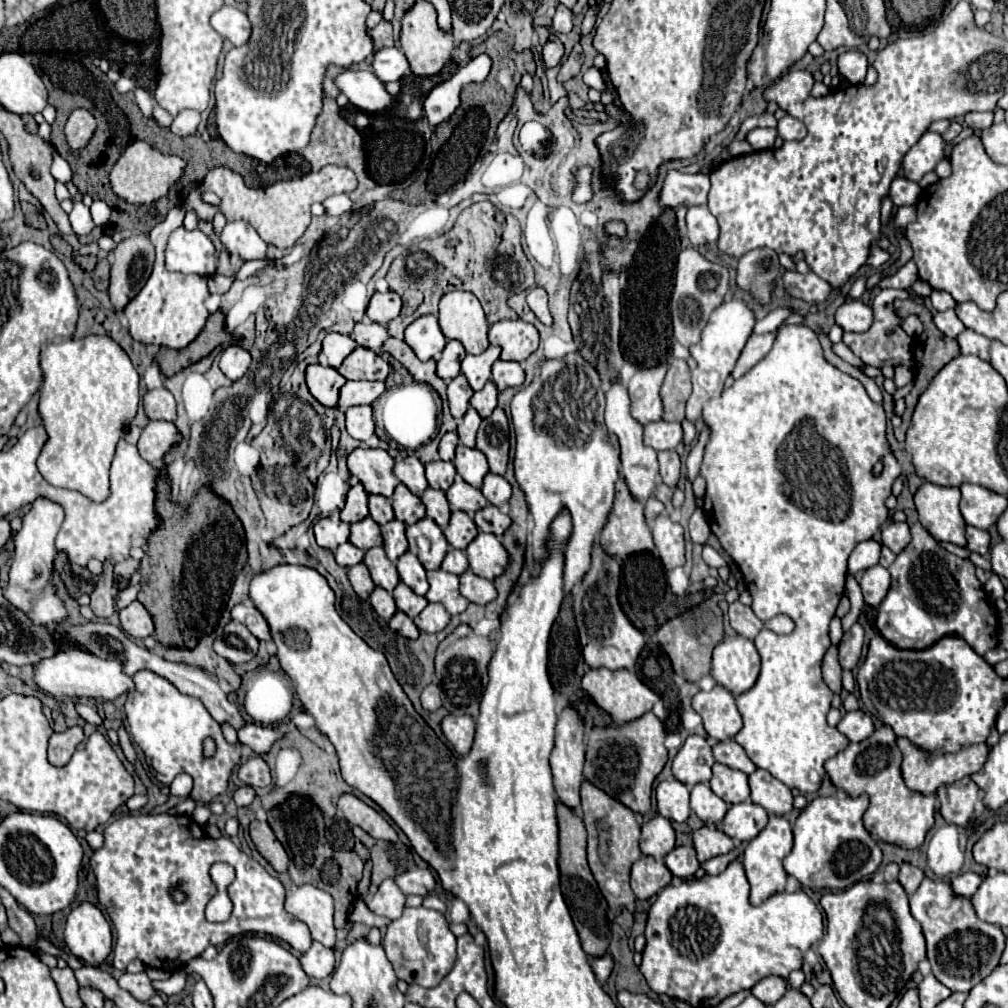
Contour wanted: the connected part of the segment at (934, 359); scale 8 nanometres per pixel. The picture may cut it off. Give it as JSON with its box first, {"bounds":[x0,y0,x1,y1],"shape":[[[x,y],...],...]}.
{"bounds":[895,298,959,444],"shape":[[[907,298],[907,300],[897,300],[897,304],[895,304],[895,308],[897,308],[897,314],[903,318],[903,316],[909,316],[911,312],[913,314],[917,314],[919,318],[921,318],[921,322],[923,322],[923,326],[925,326],[925,330],[923,330],[923,334],[921,334],[921,338],[919,338],[919,342],[915,342],[915,364],[917,364],[917,374],[915,374],[915,384],[913,384],[913,390],[907,394],[907,398],[905,398],[905,404],[907,404],[907,408],[905,408],[905,414],[901,416],[901,426],[899,428],[895,428],[895,438],[903,444],[903,440],[905,440],[905,432],[907,432],[907,428],[909,428],[909,422],[911,422],[911,414],[913,414],[913,408],[915,408],[915,404],[917,404],[917,398],[923,394],[923,390],[929,386],[929,382],[933,380],[933,376],[951,360],[951,358],[955,358],[957,354],[959,354],[959,344],[957,344],[957,340],[953,340],[953,338],[947,338],[943,332],[939,332],[937,330],[937,326],[933,324],[933,316],[931,316],[931,312],[929,312],[929,308],[925,306],[925,304],[917,304],[915,300],[911,300],[911,298]]]}

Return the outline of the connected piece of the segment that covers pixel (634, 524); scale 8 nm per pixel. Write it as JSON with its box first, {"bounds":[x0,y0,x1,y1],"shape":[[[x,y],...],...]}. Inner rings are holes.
{"bounds":[599,476,653,558],"shape":[[[619,476],[615,484],[615,502],[599,540],[605,544],[605,550],[617,558],[625,556],[625,552],[653,548],[651,528],[645,520],[645,504],[629,492],[623,476]]]}

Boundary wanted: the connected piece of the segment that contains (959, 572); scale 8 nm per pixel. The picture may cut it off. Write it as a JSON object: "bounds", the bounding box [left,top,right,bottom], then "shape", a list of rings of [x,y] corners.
{"bounds":[877,524,997,656],"shape":[[[919,524],[911,526],[911,544],[897,554],[897,560],[889,566],[891,572],[891,594],[899,592],[907,596],[911,602],[923,606],[927,612],[933,614],[933,632],[925,634],[923,640],[909,640],[901,636],[891,624],[889,616],[881,604],[877,616],[877,628],[891,644],[903,650],[921,650],[933,646],[941,636],[961,636],[979,656],[993,650],[997,646],[997,616],[993,610],[989,612],[989,598],[983,590],[983,584],[975,576],[975,566],[971,560],[961,560],[955,554],[947,552],[939,546],[939,542]]]}

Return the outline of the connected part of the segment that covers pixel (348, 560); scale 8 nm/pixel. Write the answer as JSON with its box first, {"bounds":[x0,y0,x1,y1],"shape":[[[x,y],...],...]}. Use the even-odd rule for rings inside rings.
{"bounds":[335,542,365,568],"shape":[[[345,542],[341,544],[337,550],[335,550],[335,560],[339,566],[343,568],[351,568],[355,564],[359,564],[363,560],[365,552],[361,552],[357,546],[353,546],[351,542]]]}

